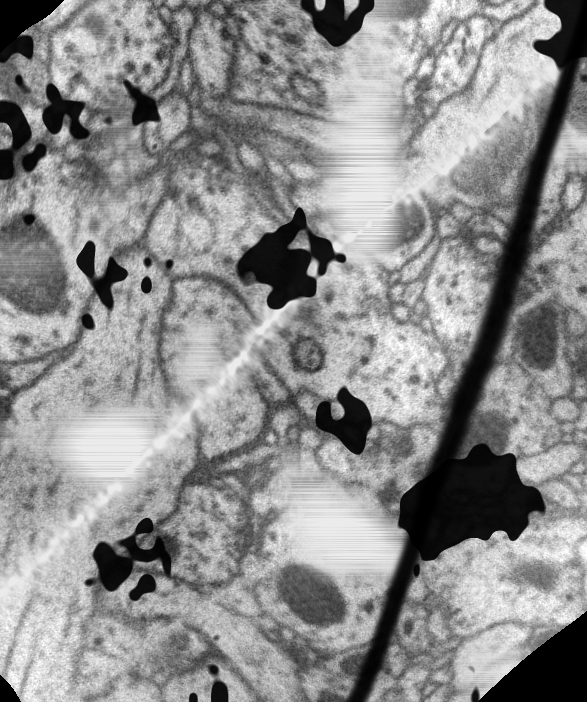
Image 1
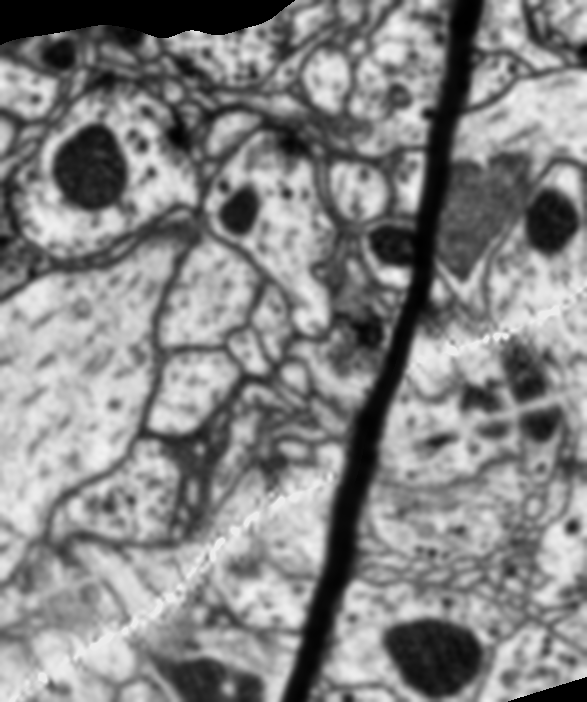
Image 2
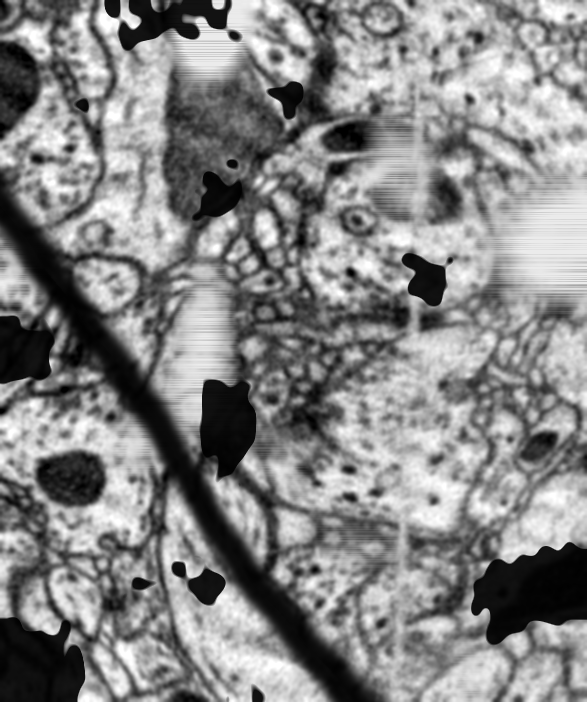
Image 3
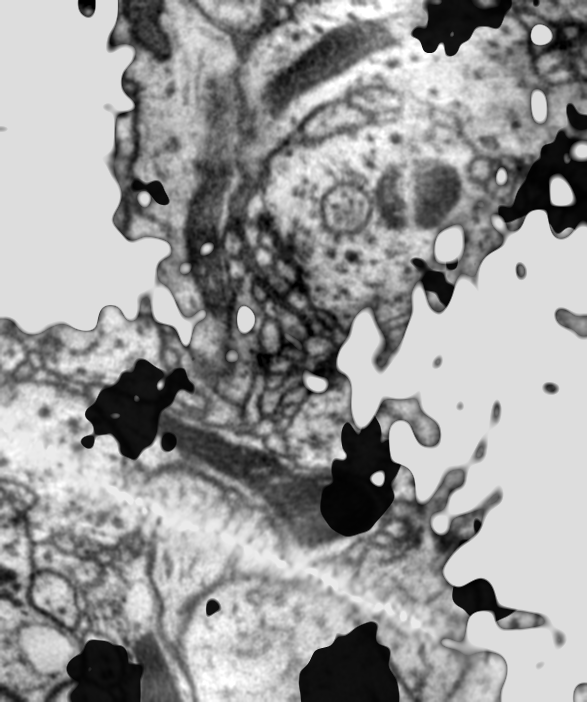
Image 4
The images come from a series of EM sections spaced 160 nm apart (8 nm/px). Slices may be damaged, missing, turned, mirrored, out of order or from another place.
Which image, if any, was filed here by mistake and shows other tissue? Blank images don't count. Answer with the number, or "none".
none

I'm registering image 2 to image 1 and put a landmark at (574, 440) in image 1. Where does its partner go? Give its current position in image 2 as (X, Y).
(539, 539)

